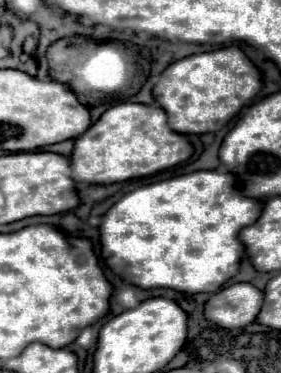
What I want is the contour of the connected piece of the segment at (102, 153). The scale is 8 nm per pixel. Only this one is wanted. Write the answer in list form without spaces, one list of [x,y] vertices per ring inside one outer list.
[[[121,102],[107,108],[83,136],[75,138],[69,164],[75,182],[113,184],[173,168],[185,162],[191,154],[193,146],[183,134],[177,134],[167,126],[165,112],[159,106]]]

